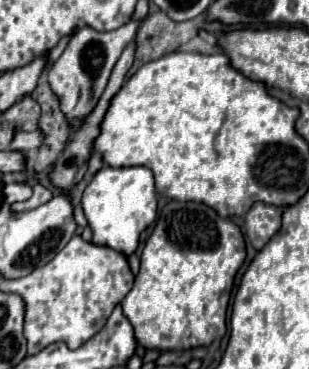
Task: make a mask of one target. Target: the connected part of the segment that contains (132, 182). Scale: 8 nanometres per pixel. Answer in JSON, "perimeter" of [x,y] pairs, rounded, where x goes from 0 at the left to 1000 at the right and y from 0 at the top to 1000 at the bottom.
{"perimeter":[[[337,450],[298,482],[265,526],[265,569],[298,618],[298,656],[369,672],[408,694],[447,672],[453,634],[505,596],[505,509],[498,477],[466,450],[427,455],[356,455]]]}

